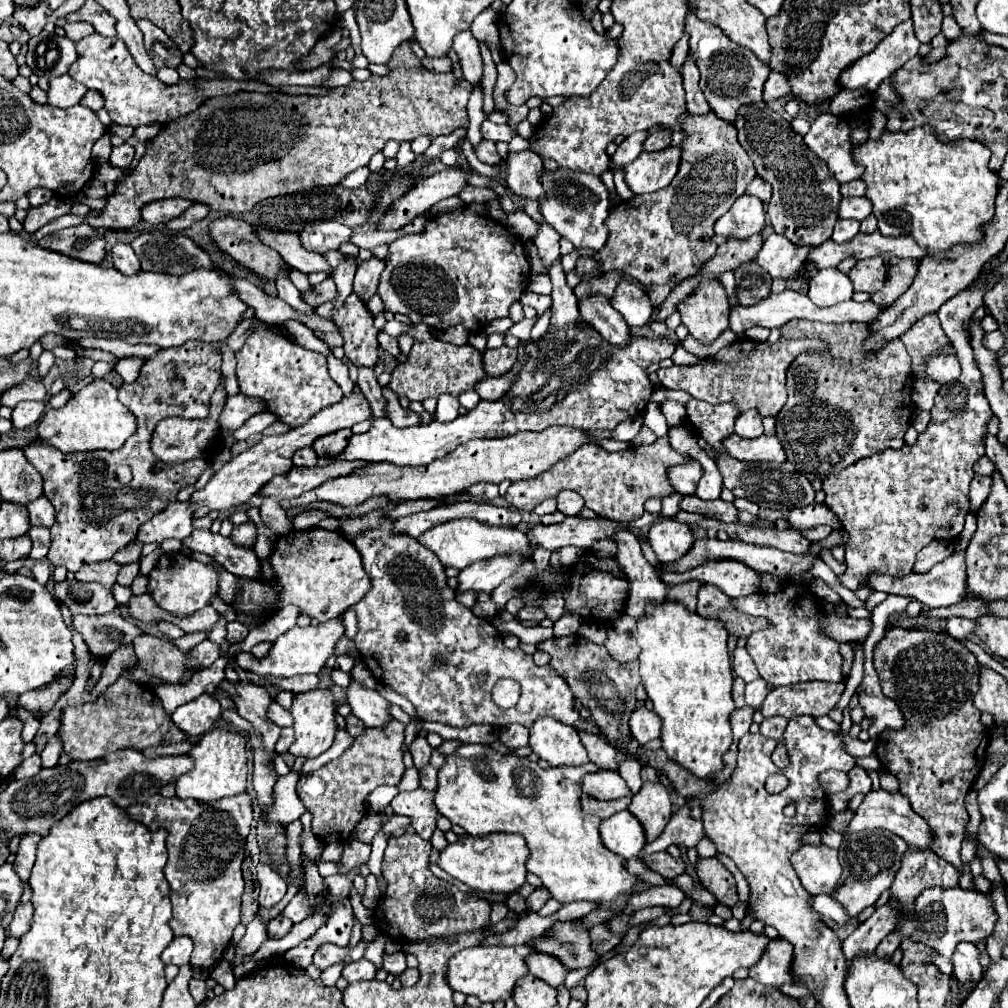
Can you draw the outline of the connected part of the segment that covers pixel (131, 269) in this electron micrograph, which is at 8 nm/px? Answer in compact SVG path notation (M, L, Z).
M115 244L111 248L111 256L113 256L113 266L119 272L123 272L125 276L133 276L133 274L141 272L139 260L137 260L137 256L129 244Z

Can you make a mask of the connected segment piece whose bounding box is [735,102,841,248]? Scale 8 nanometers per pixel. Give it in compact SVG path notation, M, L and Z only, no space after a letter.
M755 102L737 110L735 126L739 130L739 144L749 152L757 176L773 186L773 198L767 214L777 234L785 236L795 246L817 248L833 234L833 222L839 214L839 182L829 168L807 148L803 136L793 132L789 116L781 110L781 102Z

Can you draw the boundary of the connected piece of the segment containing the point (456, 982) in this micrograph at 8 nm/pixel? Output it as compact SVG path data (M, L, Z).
M529 944L523 946L477 946L453 954L447 962L447 984L451 990L465 996L477 996L481 1002L509 1000L515 988L515 982L525 976L525 956L535 952Z

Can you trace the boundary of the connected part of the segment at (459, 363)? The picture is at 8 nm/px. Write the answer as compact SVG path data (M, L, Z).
M427 340L427 342L413 342L413 348L407 356L405 364L399 364L393 374L389 388L397 394L407 396L409 400L425 400L429 396L437 398L439 394L451 394L459 396L465 390L473 390L475 384L485 376L483 364L481 364L481 352L473 346L455 346L443 340Z

